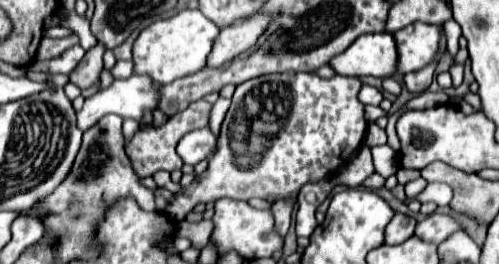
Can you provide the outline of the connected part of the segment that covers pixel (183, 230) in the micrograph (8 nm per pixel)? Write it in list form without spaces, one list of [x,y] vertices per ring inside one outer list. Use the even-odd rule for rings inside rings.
[[[207,204],[205,218],[201,222],[197,222],[197,224],[191,224],[191,222],[185,222],[185,220],[179,222],[175,236],[185,236],[185,238],[191,240],[193,246],[203,248],[207,244],[211,232],[213,232],[213,220],[211,218],[213,218],[213,206]]]

